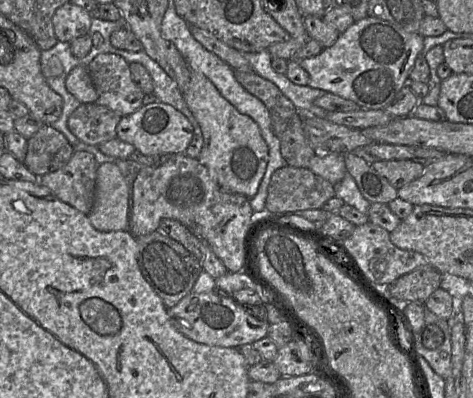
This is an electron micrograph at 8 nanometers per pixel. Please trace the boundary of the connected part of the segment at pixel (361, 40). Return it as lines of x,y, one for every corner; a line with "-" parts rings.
373,16
355,21
330,47
324,48
320,54
299,61
300,66
309,74
308,86
333,93
351,100
362,109
384,109
409,81
409,73
417,57
422,54
424,37
419,33
411,33
397,25

